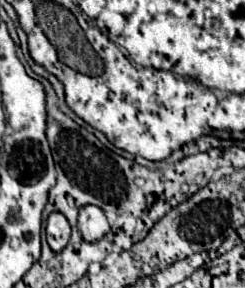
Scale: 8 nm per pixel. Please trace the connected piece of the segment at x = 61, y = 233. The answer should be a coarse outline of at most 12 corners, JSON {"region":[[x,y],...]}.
{"region":[[61,212],[47,218],[47,242],[61,252],[71,234],[71,226]]}

